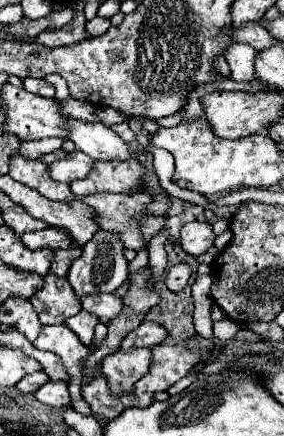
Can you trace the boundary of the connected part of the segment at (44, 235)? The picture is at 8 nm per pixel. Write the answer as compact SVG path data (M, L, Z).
M47 227L41 231L25 233L21 235L23 243L29 249L39 249L39 247L49 247L49 249L69 249L73 245L71 235L63 227Z

